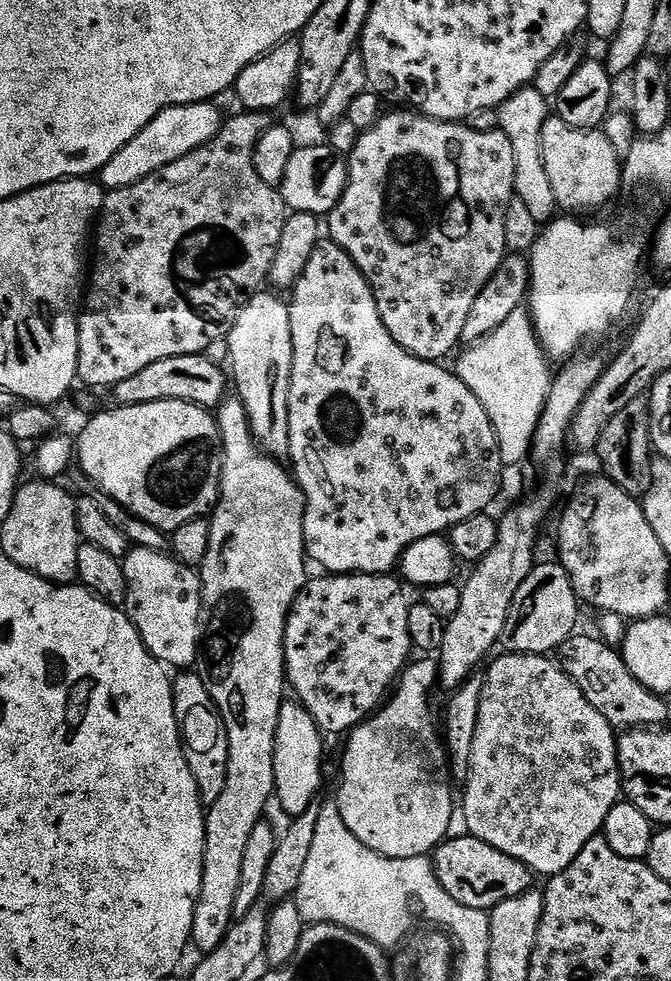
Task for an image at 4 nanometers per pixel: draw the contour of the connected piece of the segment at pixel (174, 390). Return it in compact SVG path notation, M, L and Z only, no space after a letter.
M204 354L166 358L162 362L154 362L154 366L146 366L146 370L138 370L134 378L118 382L114 389L115 403L127 406L163 400L181 400L187 404L213 406L212 404L218 403L224 396L224 371L221 365L212 364Z

